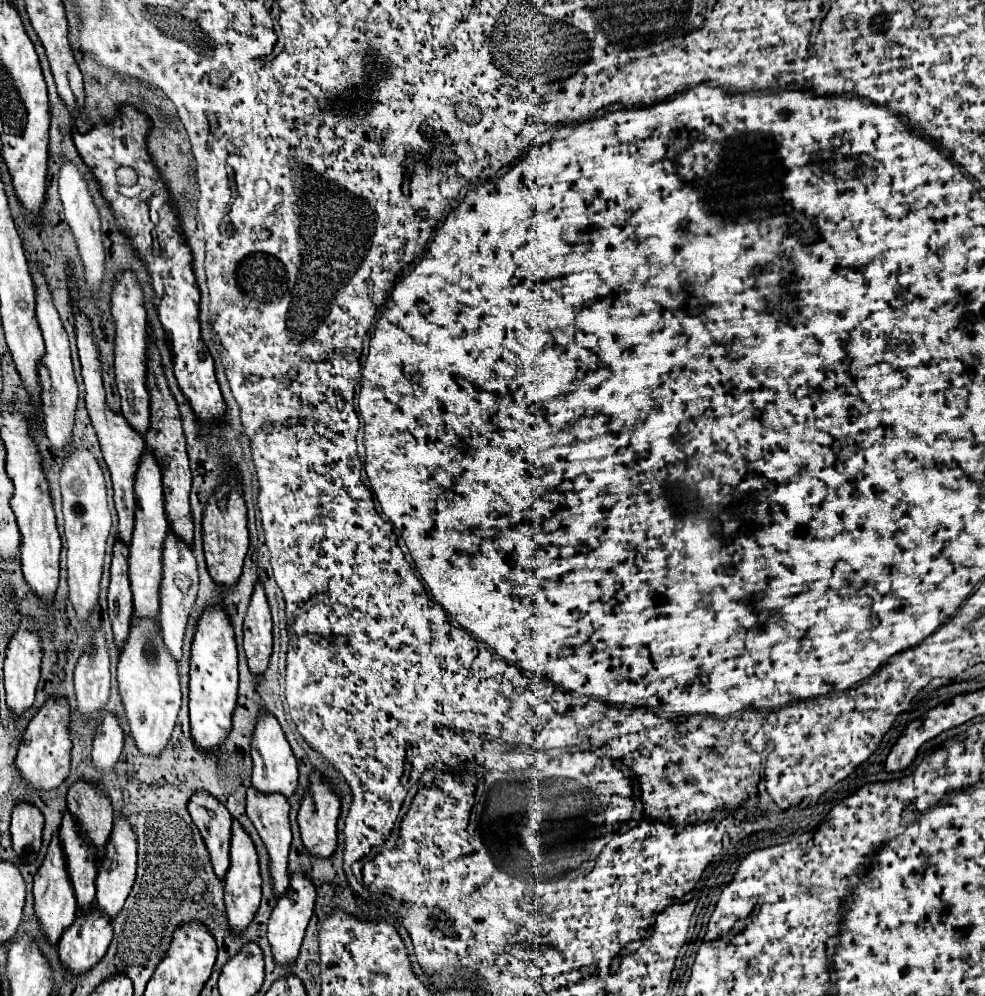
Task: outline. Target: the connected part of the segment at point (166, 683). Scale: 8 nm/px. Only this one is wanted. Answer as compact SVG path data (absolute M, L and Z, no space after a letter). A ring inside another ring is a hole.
M132 620L132 628L118 662L118 692L136 748L144 756L160 756L176 726L182 694L176 662L172 662L168 650L164 650L164 642L160 642L160 630L152 626L152 622ZM148 646L152 646L152 654L148 654Z

